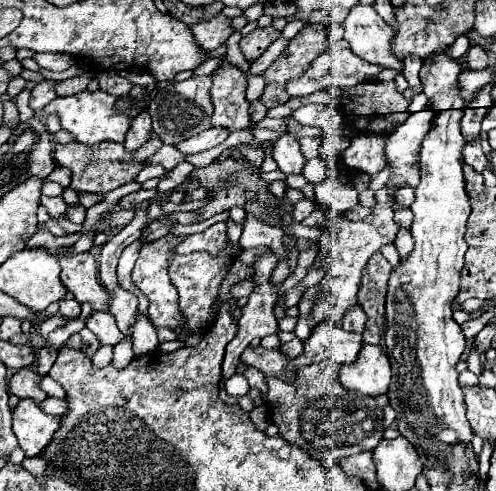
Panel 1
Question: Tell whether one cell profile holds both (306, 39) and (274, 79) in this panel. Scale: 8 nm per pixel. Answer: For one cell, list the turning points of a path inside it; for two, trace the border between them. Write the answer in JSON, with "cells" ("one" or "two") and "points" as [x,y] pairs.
{"cells":"one","points":[[284,71]]}

